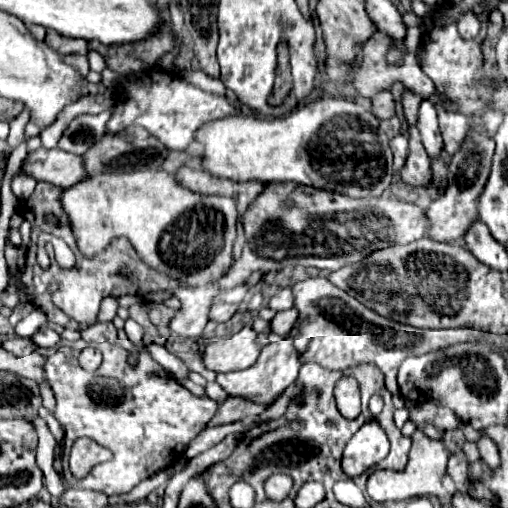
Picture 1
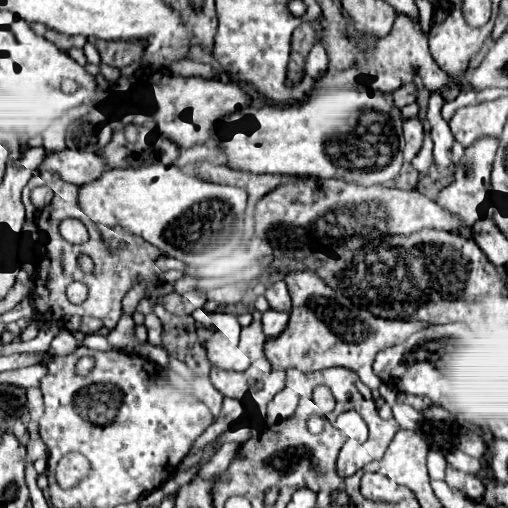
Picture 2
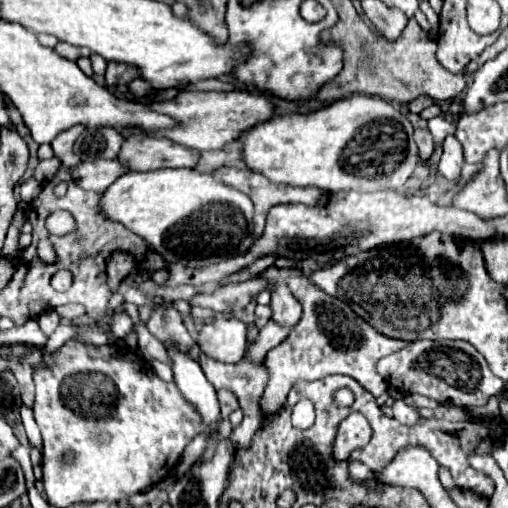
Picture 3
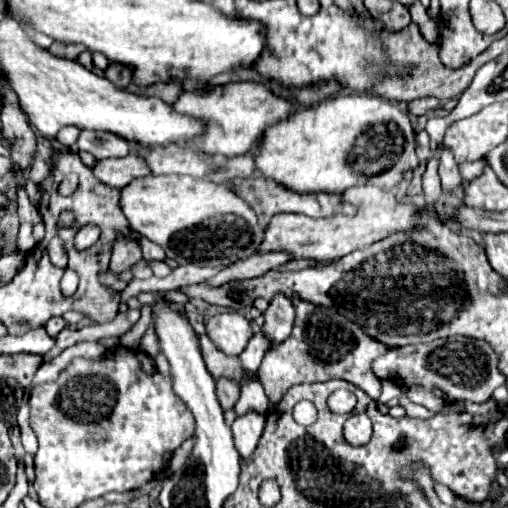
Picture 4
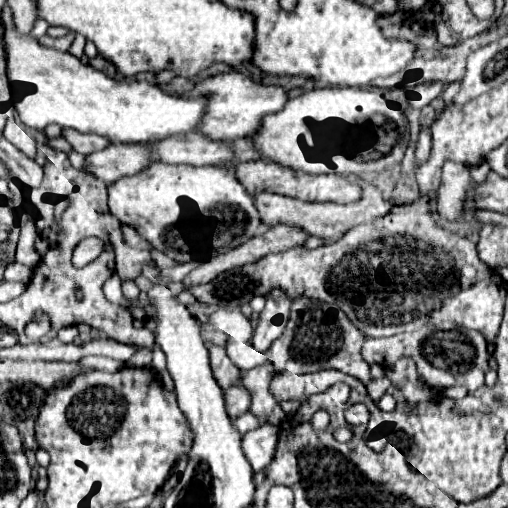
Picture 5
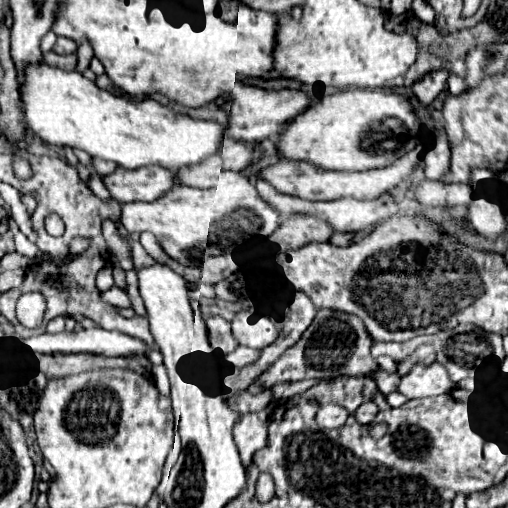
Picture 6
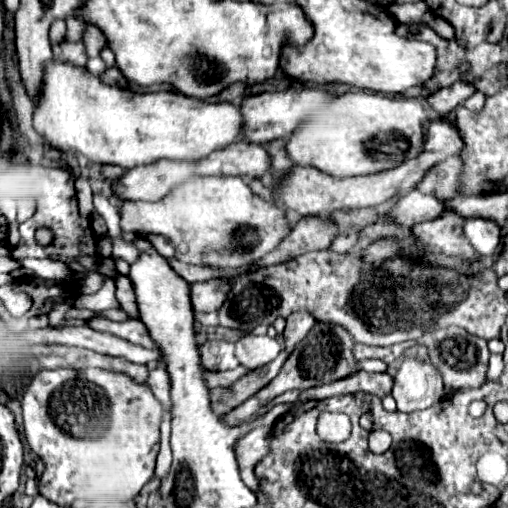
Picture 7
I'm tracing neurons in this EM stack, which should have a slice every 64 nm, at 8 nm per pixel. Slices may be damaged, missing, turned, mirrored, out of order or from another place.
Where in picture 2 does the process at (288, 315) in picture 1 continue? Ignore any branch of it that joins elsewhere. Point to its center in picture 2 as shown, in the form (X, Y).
(274, 323)

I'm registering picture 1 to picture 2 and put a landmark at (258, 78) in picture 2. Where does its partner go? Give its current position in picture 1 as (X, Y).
(249, 86)

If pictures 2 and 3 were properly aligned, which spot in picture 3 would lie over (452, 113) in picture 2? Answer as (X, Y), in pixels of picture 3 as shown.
(458, 118)

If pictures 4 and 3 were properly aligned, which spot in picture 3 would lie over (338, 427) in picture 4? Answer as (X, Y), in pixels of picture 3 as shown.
(337, 426)

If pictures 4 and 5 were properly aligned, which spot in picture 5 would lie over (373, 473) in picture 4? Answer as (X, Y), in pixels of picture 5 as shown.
(389, 485)

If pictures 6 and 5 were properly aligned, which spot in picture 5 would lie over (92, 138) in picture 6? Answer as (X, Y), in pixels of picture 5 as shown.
(81, 121)

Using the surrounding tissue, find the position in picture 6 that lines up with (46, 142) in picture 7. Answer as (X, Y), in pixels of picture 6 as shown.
(44, 137)

